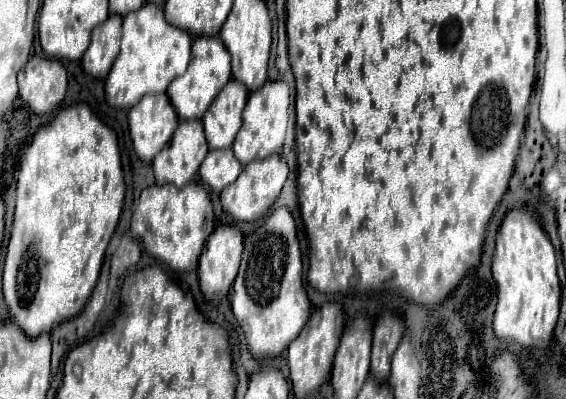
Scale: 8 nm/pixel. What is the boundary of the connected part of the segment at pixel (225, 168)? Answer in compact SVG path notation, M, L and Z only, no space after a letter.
M232 150L210 152L208 160L204 160L204 164L200 166L202 182L216 194L220 194L226 186L230 186L240 172L242 168L240 164L236 164L236 156L232 156Z

